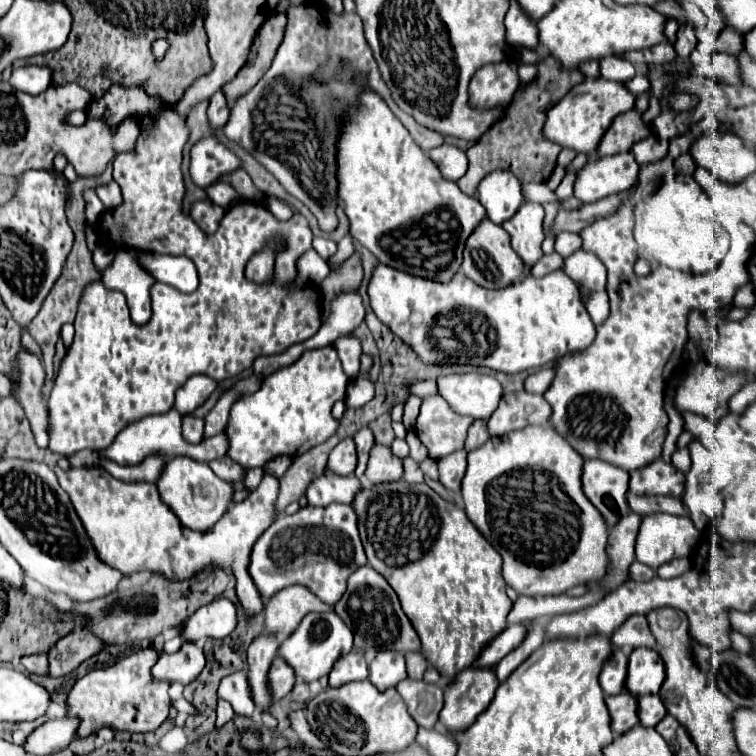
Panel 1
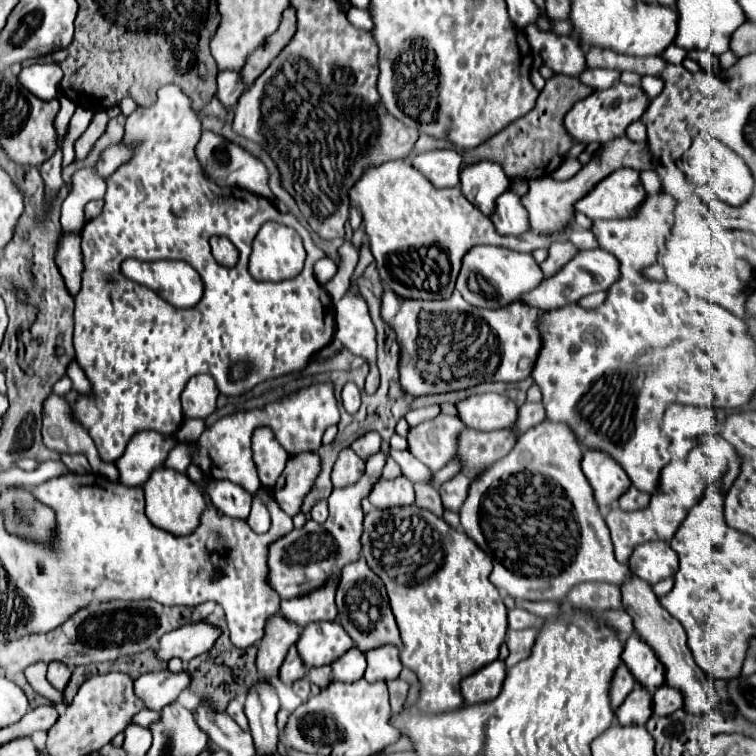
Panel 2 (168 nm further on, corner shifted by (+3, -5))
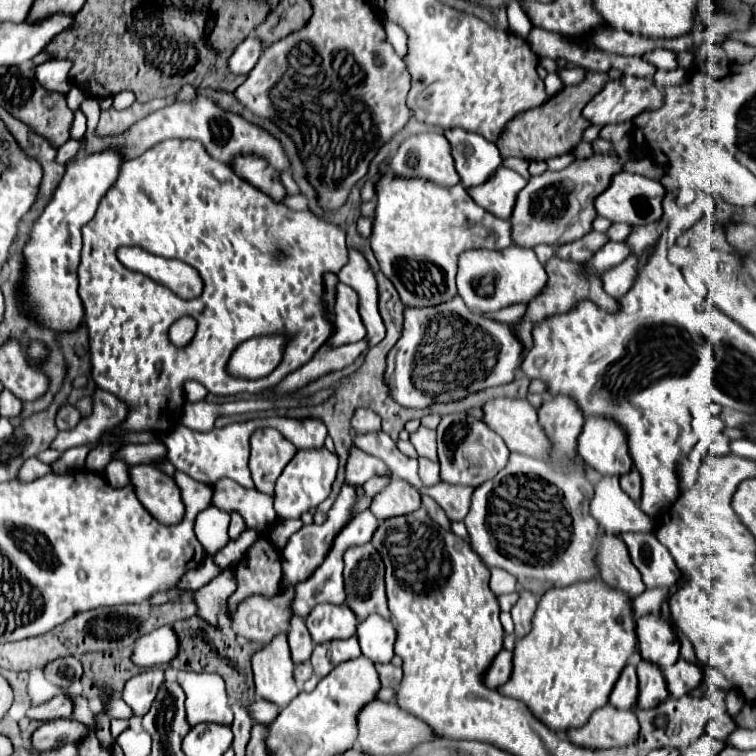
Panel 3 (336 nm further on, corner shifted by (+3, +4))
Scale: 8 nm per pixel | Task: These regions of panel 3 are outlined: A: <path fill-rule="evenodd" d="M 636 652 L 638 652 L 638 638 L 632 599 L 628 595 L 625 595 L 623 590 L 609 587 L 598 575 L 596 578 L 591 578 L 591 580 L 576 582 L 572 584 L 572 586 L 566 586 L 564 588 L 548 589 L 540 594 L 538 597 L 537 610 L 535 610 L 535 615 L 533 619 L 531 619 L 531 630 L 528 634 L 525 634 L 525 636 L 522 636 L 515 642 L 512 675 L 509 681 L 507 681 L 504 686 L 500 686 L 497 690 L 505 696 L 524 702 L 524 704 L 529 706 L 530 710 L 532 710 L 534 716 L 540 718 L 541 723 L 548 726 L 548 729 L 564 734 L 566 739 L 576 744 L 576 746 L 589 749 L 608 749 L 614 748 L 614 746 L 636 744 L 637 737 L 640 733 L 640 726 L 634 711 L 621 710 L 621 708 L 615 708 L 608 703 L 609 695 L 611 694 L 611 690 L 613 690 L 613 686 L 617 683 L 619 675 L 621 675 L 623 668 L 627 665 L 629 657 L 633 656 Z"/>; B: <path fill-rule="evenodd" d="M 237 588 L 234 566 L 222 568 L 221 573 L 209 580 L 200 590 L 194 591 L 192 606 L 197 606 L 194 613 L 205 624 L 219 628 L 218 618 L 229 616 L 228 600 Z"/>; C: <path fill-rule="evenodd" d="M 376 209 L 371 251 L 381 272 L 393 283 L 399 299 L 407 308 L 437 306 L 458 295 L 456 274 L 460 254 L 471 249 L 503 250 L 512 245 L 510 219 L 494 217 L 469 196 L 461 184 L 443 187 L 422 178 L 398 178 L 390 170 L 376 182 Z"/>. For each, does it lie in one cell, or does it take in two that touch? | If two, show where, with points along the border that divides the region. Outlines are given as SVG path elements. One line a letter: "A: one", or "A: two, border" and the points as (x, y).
A: two, border (608, 703), (599, 707), (582, 725), (571, 727), (563, 733)
B: one
C: one

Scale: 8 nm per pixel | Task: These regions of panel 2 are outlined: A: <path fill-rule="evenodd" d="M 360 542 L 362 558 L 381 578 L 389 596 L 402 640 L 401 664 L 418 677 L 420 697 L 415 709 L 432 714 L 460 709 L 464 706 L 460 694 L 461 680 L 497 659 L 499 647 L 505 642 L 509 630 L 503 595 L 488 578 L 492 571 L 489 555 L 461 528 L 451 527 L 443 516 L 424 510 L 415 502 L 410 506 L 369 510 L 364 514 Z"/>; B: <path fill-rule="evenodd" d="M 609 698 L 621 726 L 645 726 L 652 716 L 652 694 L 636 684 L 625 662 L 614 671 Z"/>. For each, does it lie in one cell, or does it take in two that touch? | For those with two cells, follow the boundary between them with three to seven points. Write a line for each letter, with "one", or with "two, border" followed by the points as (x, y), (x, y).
A: one
B: two, border (636, 684), (626, 695), (622, 703), (614, 710)

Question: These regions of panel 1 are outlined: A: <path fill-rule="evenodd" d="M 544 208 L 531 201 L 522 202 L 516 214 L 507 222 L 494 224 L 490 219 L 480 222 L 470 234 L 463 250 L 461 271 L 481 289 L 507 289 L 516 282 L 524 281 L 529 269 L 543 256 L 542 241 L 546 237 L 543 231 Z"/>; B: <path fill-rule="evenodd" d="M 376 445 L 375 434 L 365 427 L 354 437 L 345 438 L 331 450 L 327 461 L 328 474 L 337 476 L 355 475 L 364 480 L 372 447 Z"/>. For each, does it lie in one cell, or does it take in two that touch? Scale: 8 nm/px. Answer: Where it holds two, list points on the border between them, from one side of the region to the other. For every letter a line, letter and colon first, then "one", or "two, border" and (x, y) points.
A: two, border (501, 225), (510, 238), (511, 247), (528, 269)
B: two, border (353, 437), (357, 460), (354, 470), (355, 474)

